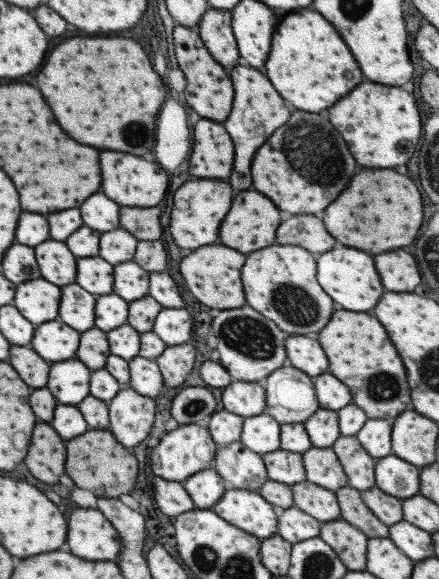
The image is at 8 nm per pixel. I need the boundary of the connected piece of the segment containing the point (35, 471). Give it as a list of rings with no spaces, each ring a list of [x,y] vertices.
[[[37,423],[33,427],[29,451],[25,457],[29,473],[35,479],[53,485],[59,481],[59,475],[63,473],[63,463],[65,463],[63,441],[47,423]]]

